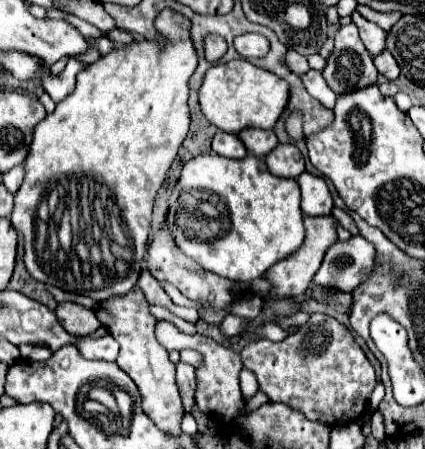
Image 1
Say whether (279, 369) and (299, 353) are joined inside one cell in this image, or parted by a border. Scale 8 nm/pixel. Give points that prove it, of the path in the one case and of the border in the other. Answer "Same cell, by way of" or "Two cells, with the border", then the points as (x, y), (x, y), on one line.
Same cell, by way of (285, 371)

